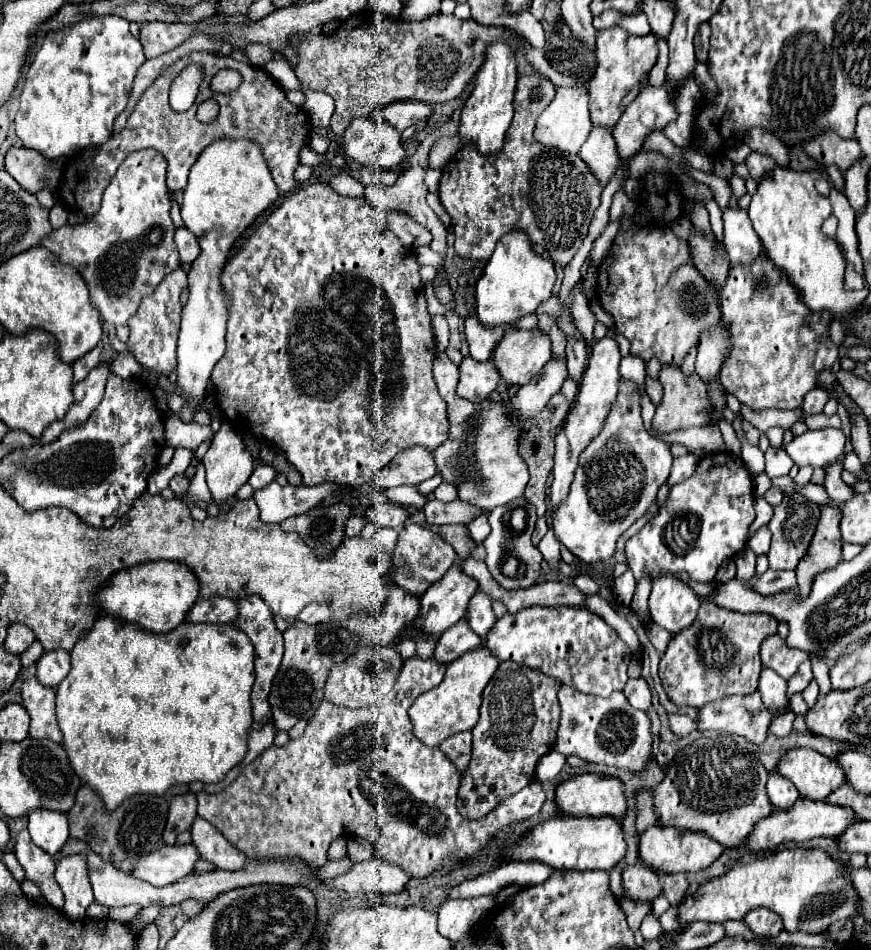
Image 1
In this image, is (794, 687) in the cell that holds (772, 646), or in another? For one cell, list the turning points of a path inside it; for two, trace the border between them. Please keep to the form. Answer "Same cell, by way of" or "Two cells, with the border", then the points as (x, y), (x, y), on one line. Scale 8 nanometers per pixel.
Two cells, with the border (788, 680), (791, 679), (793, 675), (795, 675), (797, 669), (799, 668), (799, 665), (804, 660), (810, 659)

